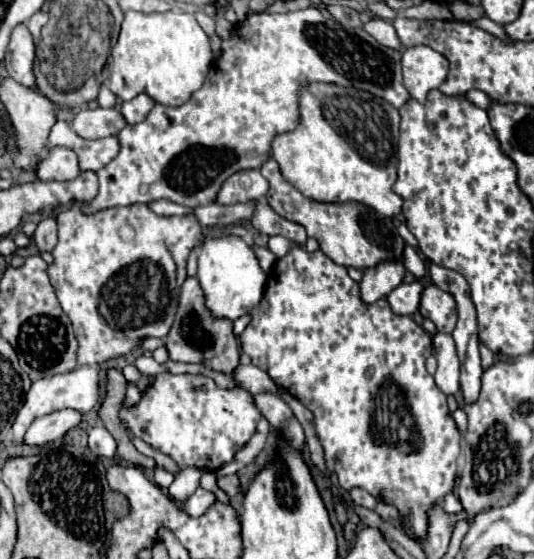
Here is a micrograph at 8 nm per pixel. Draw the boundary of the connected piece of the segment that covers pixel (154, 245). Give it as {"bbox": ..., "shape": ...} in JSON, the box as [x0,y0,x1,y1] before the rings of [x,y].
{"bbox":[49,205,201,365],"shape":[[[147,205],[113,207],[95,215],[83,215],[81,209],[57,213],[59,243],[49,277],[79,343],[77,365],[103,363],[128,354],[147,337],[167,336],[179,303],[177,285],[187,278],[189,254],[201,237],[201,225],[191,216],[172,220],[155,215]]]}

